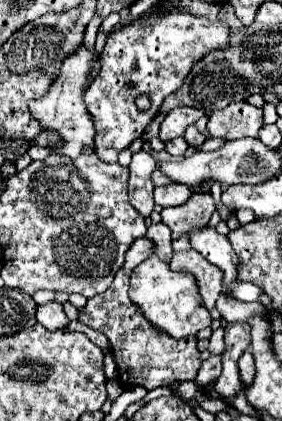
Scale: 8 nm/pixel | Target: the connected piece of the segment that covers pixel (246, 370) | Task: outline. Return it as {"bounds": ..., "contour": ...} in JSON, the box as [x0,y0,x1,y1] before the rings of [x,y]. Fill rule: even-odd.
{"bounds":[239,349,255,385],"contour":[[[249,349],[239,357],[239,375],[245,385],[249,385],[255,377],[255,363],[253,363],[253,355]]]}

